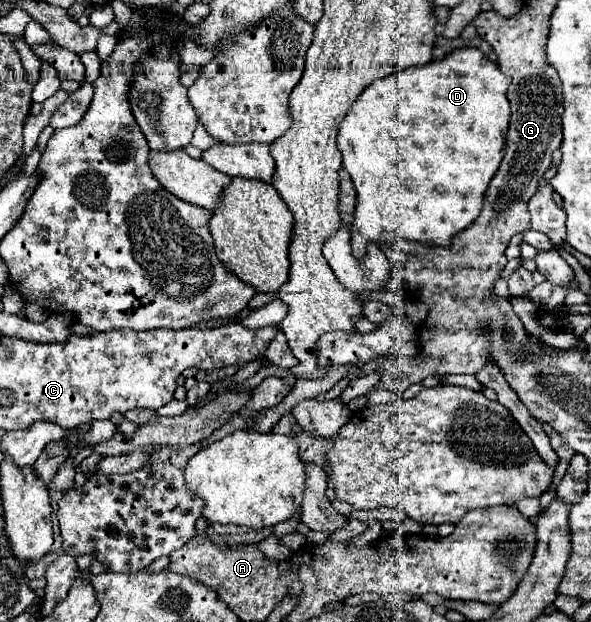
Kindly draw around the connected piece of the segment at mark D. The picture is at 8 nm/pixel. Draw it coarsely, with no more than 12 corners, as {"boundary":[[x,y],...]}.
{"boundary":[[478,48],[372,82],[340,124],[352,250],[446,246],[504,156]]}

